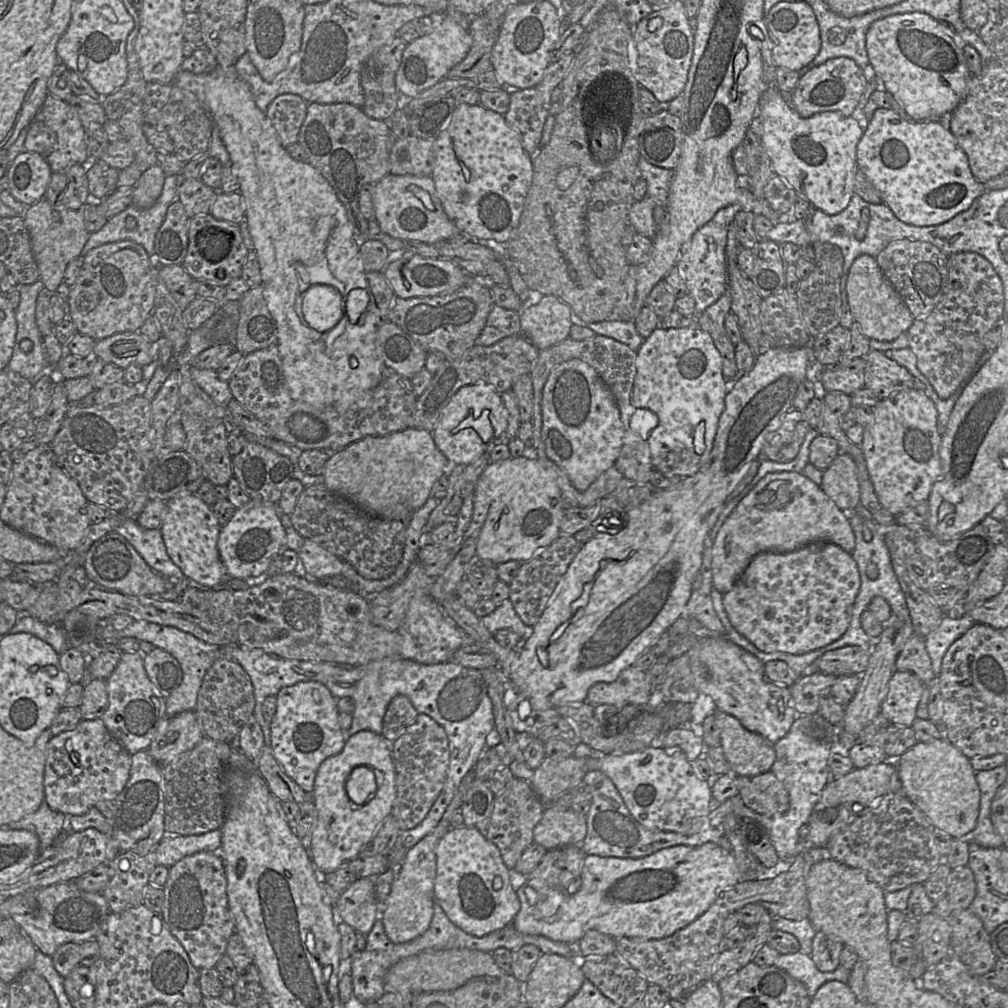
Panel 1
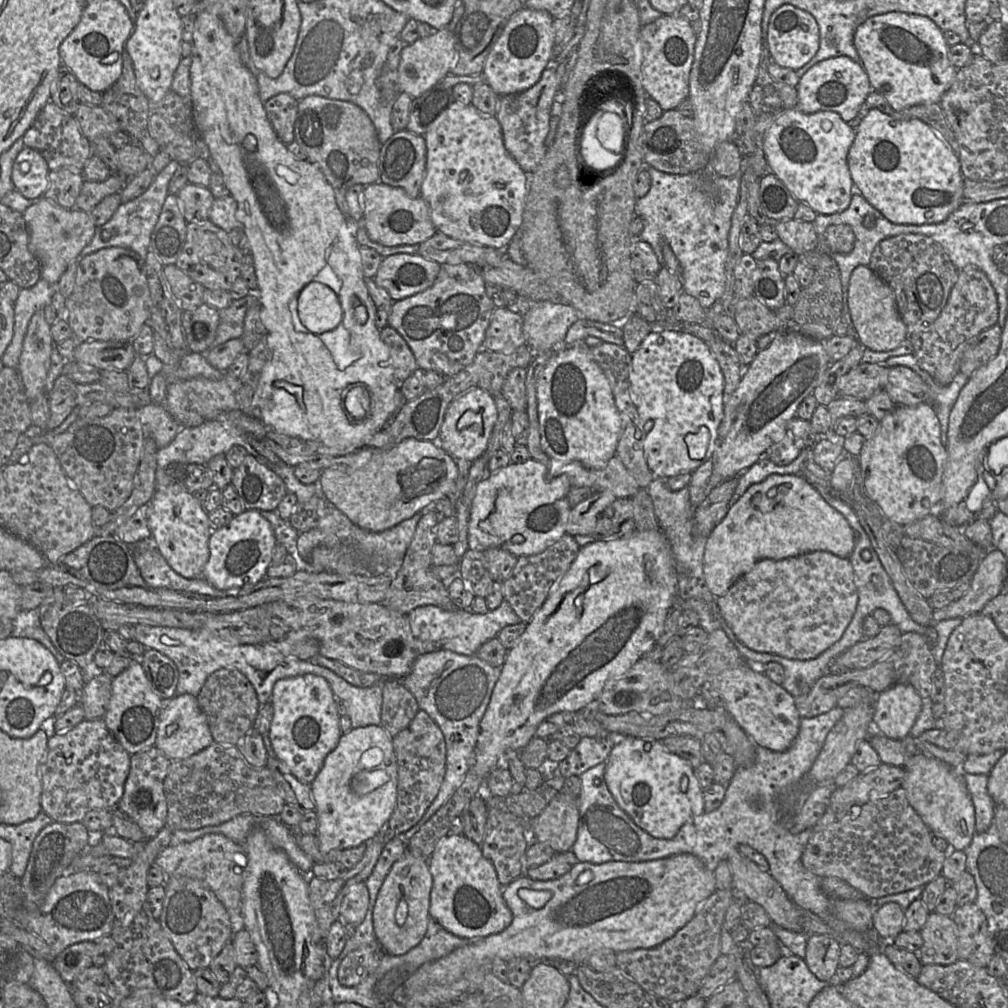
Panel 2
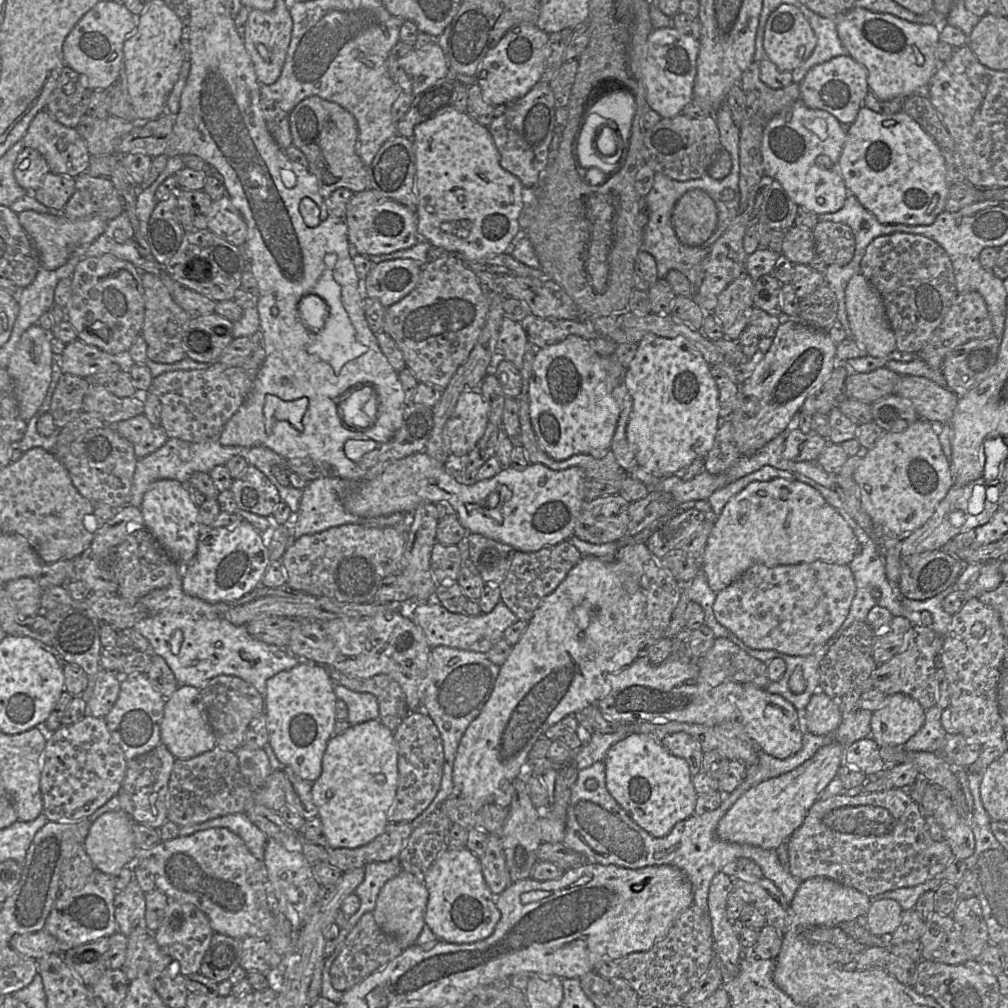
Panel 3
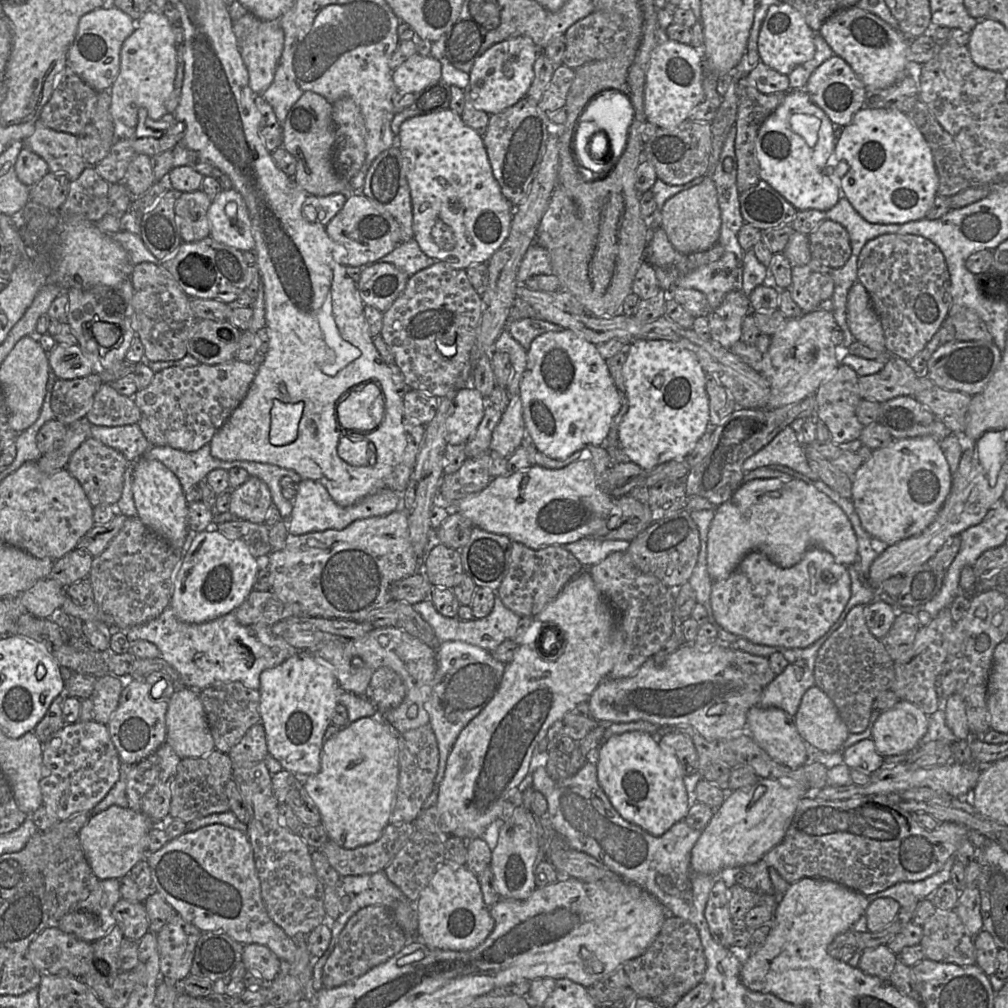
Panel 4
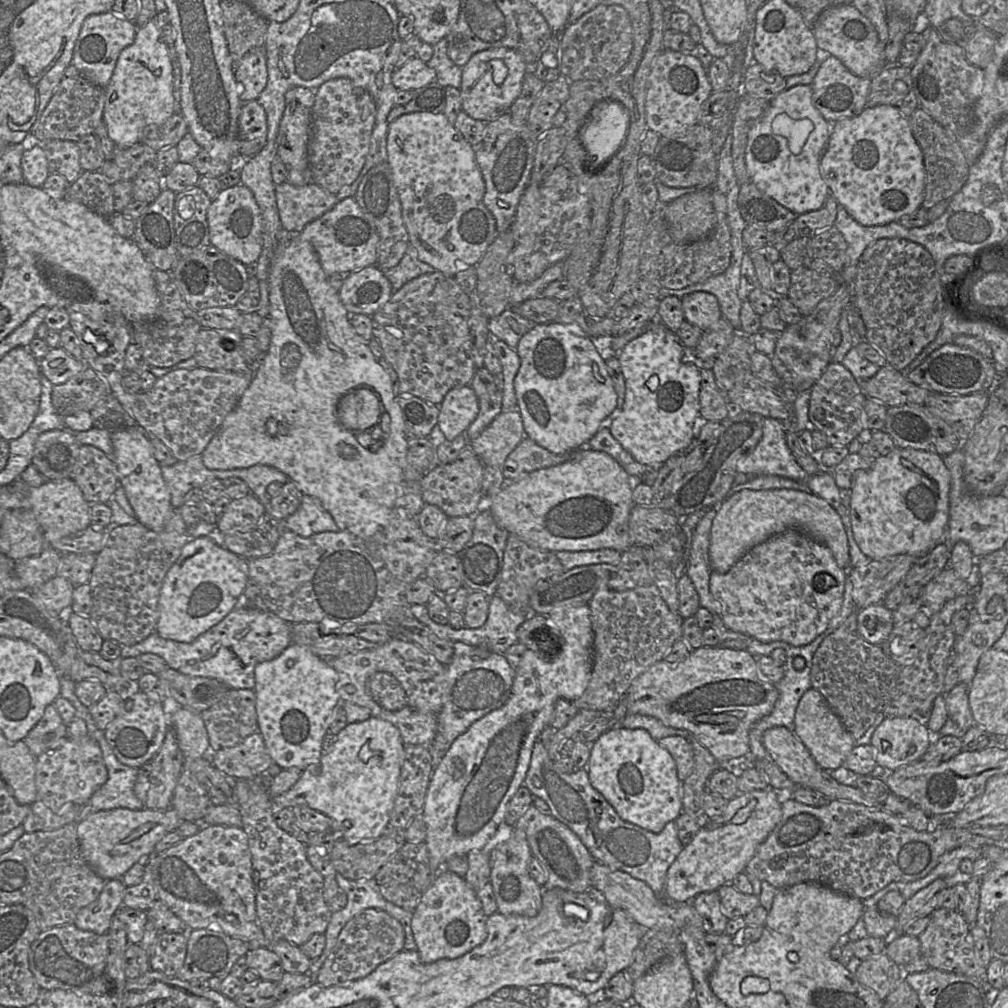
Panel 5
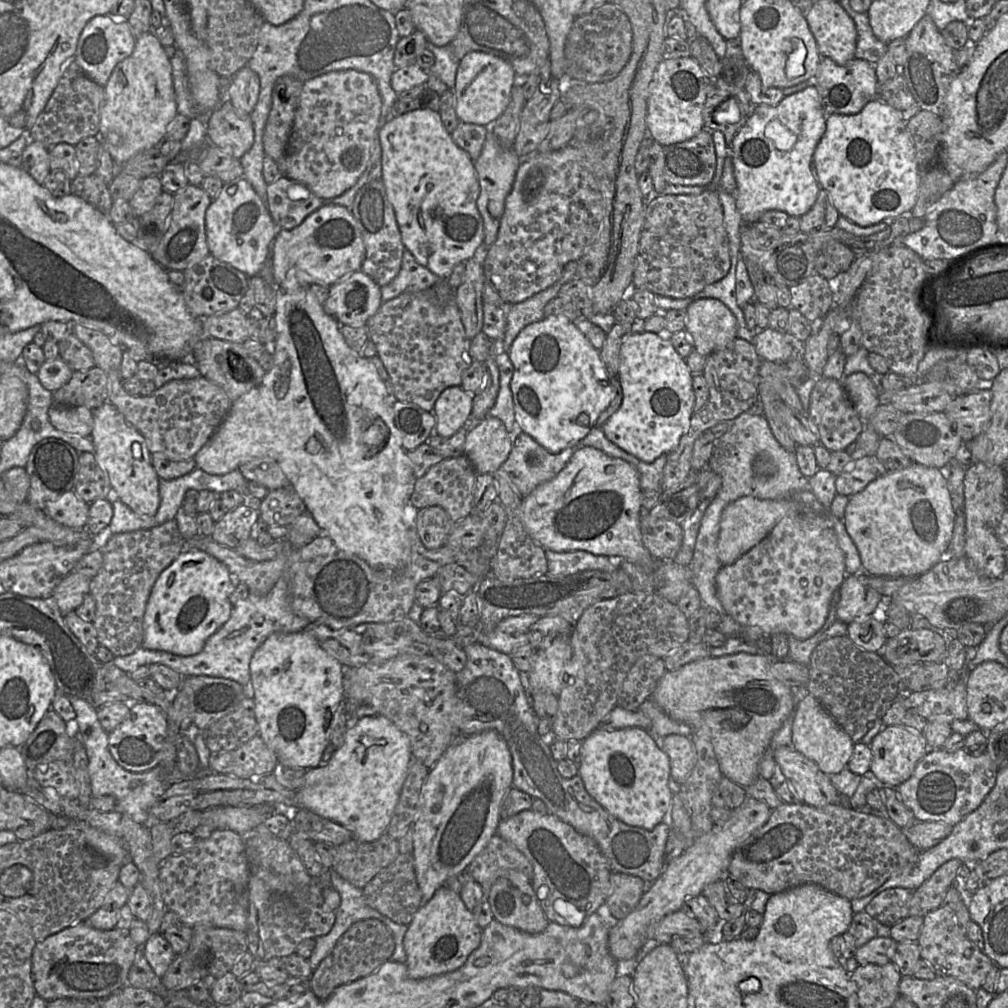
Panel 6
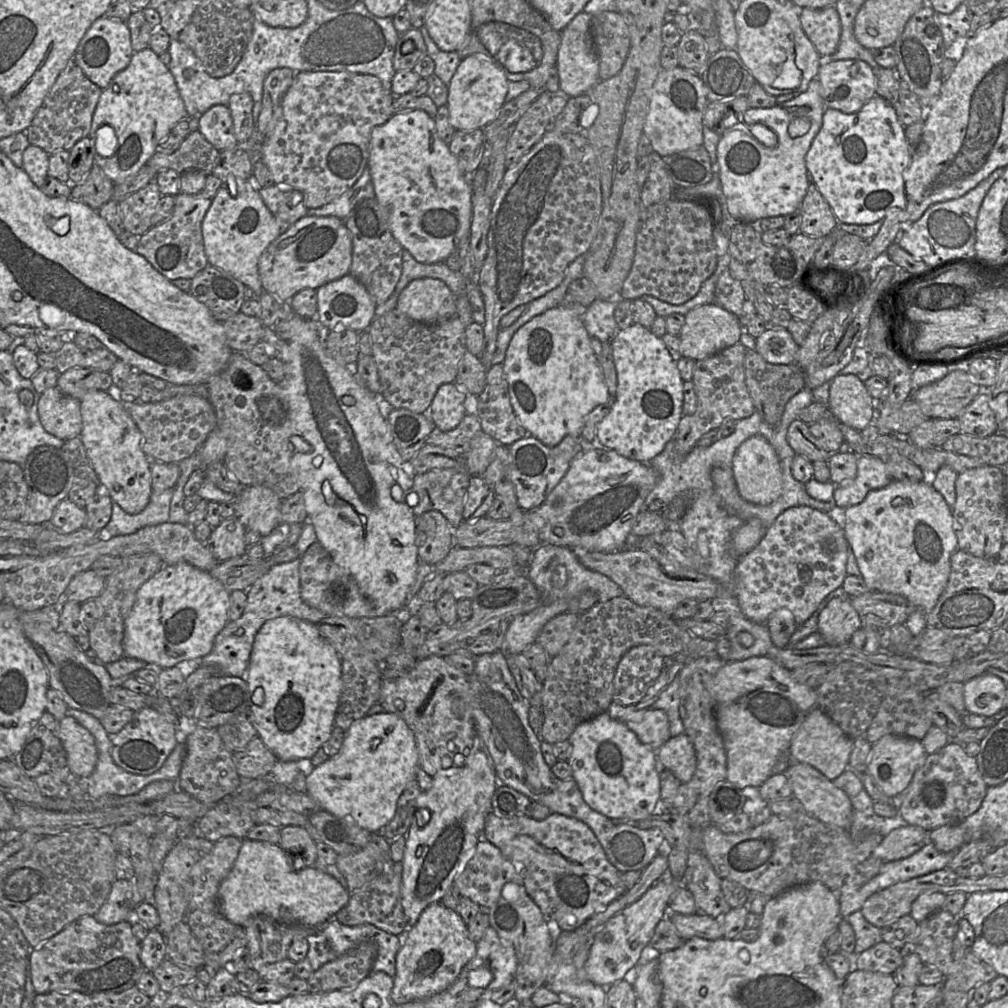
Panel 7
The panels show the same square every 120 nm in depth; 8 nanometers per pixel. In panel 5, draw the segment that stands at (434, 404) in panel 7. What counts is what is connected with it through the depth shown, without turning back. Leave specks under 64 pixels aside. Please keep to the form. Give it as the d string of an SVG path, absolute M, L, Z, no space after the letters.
M470 385L451 389L439 405L437 441L452 441L466 433L478 413L479 398Z

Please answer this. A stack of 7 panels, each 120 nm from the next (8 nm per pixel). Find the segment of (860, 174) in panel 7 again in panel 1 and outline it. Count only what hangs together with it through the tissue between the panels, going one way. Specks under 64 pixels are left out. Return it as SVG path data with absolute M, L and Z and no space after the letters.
M893 109L874 112L856 151L858 168L901 221L914 226L939 225L969 209L987 190L970 169L968 157L950 129L939 121L912 121Z

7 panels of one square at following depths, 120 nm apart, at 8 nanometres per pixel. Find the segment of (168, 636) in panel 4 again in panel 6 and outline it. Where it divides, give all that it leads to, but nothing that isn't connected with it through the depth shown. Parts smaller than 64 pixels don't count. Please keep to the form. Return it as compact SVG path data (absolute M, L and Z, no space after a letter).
M287 575L281 576L266 595L250 593L248 598L232 607L229 619L205 642L203 649L195 655L181 656L162 650L139 647L126 656L115 656L112 663L127 673L142 665L163 664L187 676L213 676L234 680L246 686L250 681L250 660L257 648L273 633L296 633L302 631L309 620L295 615L290 606L290 590Z

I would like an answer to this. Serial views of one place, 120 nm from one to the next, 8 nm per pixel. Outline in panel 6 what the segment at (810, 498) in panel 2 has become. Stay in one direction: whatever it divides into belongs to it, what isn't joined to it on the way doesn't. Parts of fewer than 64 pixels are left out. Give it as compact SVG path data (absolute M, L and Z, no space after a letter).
M744 496L725 507L720 520L720 532L717 544L717 556L722 565L729 565L744 553L757 545L772 528L787 514L811 511L793 498L763 500L753 496Z

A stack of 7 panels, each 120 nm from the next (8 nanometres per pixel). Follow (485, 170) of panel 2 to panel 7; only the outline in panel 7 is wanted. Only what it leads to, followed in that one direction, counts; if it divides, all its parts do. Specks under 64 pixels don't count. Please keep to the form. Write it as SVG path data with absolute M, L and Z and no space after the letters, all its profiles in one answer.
M423 110L401 111L394 113L386 122L375 126L371 130L369 143L369 156L367 168L370 171L371 179L374 186L375 198L378 202L389 210L389 227L394 238L401 246L408 250L413 258L420 263L444 262L445 259L456 250L460 239L463 236L470 237L471 220L472 220L472 194L473 189L470 182L470 176L462 172L459 167L458 159L449 150L449 145L443 142L438 136L435 120Z

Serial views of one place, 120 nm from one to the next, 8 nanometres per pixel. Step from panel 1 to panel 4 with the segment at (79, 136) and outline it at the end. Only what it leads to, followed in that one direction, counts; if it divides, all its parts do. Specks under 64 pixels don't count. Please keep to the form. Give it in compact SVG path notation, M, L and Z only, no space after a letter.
M39 119L25 145L45 160L49 172L65 174L71 182L88 166L77 136L52 130Z

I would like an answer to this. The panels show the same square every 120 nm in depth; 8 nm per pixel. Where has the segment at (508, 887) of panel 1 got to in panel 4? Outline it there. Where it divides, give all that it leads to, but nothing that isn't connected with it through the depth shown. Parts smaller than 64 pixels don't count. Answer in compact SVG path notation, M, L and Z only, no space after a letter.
M444 862L415 903L417 934L430 949L469 951L479 946L494 928L490 908L484 903L478 881L466 865Z

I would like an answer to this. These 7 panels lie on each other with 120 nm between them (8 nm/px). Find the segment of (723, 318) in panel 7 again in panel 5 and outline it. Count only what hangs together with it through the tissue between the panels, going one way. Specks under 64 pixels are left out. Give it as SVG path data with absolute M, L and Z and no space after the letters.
M693 292L680 300L685 320L702 331L710 329L722 318L718 300L710 293Z

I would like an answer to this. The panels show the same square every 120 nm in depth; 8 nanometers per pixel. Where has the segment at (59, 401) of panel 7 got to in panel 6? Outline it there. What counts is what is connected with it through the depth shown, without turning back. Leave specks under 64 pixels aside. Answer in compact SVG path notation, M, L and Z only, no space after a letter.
M57 403L48 410L51 424L63 432L80 436L91 436L94 418L93 410L84 407L67 407Z

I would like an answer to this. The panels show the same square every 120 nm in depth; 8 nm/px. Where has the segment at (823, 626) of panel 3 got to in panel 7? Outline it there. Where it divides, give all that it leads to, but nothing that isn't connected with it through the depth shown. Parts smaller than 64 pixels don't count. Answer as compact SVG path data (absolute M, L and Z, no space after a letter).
M795 506L786 509L775 519L772 525L766 529L764 536L757 544L757 546L738 560L738 563L735 568L735 597L738 600L742 613L749 620L762 624L767 622L768 617L774 611L780 608L787 608L792 612L795 619L795 623L797 625L803 624L812 616L812 614L818 608L821 601L826 596L828 596L831 592L837 589L841 589L843 580L847 575L847 550L848 542L844 536L843 528L841 528L840 525L828 513L808 506Z

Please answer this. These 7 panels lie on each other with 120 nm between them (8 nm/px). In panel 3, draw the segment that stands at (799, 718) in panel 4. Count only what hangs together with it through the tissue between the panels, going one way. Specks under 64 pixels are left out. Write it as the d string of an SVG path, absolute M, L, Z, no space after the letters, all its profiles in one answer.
M816 689L805 708L807 729L815 735L826 735L842 721L838 705L822 689Z

